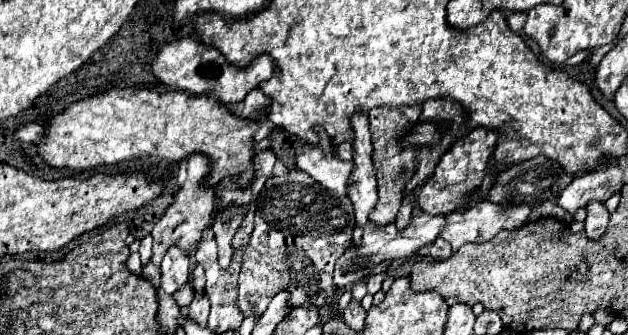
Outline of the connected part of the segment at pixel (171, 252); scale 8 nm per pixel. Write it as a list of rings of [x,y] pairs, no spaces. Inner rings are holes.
[[[168,248],[164,254],[164,292],[174,294],[182,284],[188,282],[190,274],[190,260],[178,248]]]

